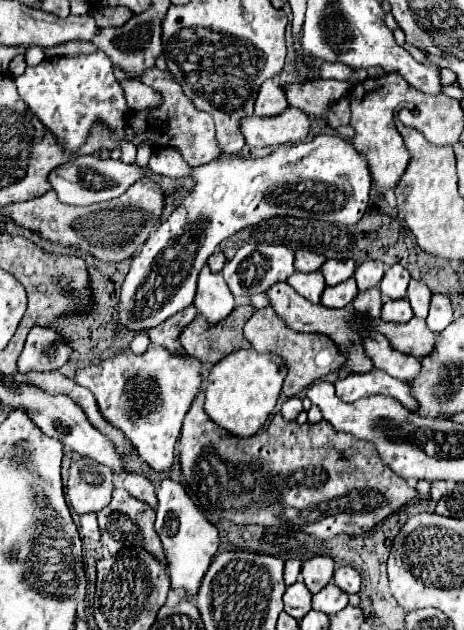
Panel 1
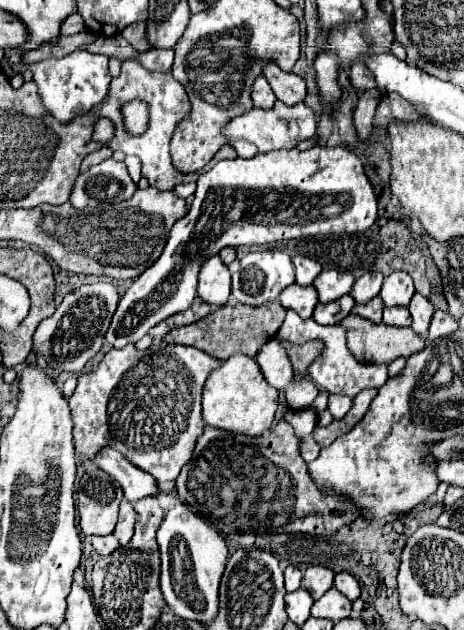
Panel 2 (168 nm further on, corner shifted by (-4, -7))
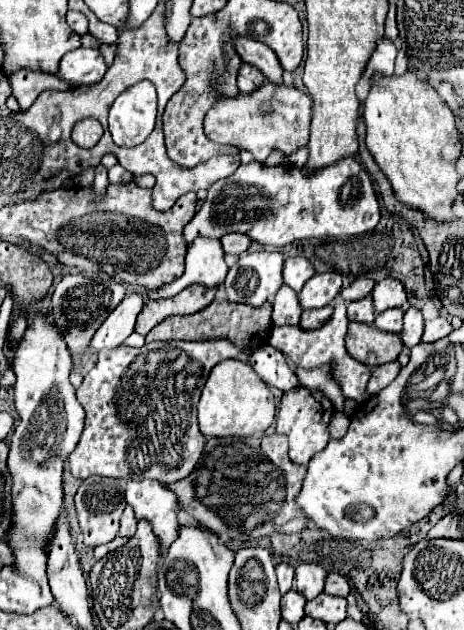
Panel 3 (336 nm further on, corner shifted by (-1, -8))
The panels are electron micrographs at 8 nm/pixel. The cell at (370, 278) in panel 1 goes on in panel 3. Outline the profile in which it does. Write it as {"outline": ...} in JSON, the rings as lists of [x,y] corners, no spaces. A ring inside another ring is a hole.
{"outline":[[[354,280],[348,288],[344,288],[340,292],[340,296],[346,300],[346,302],[354,302],[354,300],[360,300],[364,296],[368,296],[374,288],[374,280]]]}

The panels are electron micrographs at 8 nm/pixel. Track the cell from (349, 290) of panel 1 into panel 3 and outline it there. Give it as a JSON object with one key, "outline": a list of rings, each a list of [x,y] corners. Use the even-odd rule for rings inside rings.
{"outline":[[[324,306],[324,308],[318,308],[318,310],[304,310],[300,324],[302,324],[302,328],[306,328],[306,330],[318,328],[318,326],[322,326],[322,324],[330,318],[332,312],[334,312],[332,306]]]}

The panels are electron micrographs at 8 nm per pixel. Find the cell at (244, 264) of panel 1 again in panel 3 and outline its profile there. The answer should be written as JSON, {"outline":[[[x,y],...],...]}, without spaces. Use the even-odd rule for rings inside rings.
{"outline":[[[244,252],[240,254],[240,260],[236,266],[228,270],[224,288],[230,302],[244,302],[250,306],[262,306],[264,302],[272,302],[276,292],[282,286],[282,268],[284,268],[284,256],[280,252]]]}

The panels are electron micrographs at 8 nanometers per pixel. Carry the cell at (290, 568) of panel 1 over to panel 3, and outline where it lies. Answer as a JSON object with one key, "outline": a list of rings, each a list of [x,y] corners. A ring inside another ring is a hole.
{"outline":[[[278,564],[276,566],[276,574],[278,574],[280,594],[286,594],[292,588],[292,582],[294,582],[294,566],[290,566],[290,564]]]}

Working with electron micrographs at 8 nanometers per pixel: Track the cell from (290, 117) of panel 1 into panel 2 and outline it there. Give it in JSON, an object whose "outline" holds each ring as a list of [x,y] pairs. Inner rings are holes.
{"outline":[[[277,101],[271,109],[253,107],[251,111],[229,119],[229,123],[221,129],[221,133],[229,139],[247,139],[257,145],[259,153],[269,153],[277,149],[293,149],[299,141],[311,139],[315,135],[315,127],[317,127],[317,117],[313,109],[309,109],[305,103],[285,105]]]}

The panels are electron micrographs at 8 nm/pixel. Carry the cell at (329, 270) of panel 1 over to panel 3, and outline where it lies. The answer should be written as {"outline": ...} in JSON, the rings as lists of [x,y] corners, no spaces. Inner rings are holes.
{"outline":[[[336,272],[312,276],[298,294],[302,308],[322,308],[330,304],[342,288],[342,276]]]}

